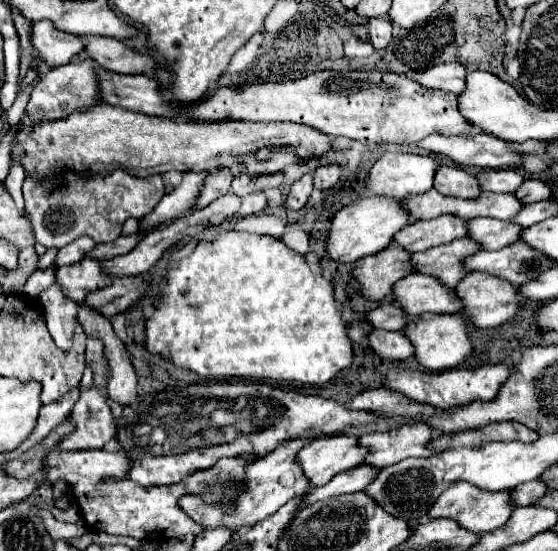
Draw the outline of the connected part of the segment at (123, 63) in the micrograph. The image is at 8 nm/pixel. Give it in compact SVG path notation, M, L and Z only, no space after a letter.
M81 37L85 43L85 51L89 53L89 59L93 59L97 65L101 65L107 71L115 73L153 73L155 61L149 55L135 53L133 49L125 47L121 41L111 37Z

